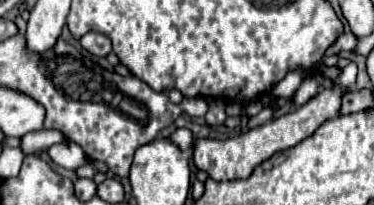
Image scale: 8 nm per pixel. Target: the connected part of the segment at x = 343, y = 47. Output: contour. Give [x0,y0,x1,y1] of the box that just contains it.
[324,34,356,56]

